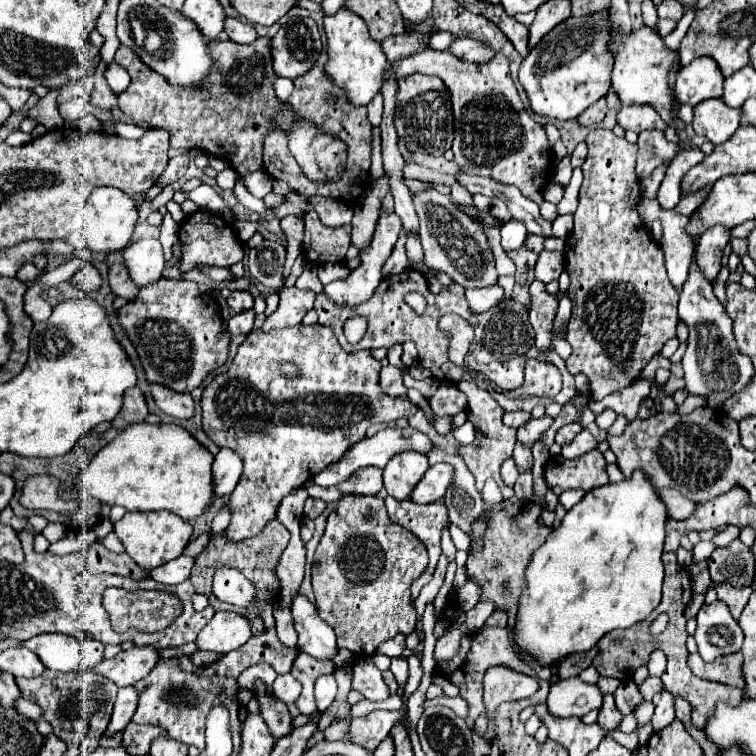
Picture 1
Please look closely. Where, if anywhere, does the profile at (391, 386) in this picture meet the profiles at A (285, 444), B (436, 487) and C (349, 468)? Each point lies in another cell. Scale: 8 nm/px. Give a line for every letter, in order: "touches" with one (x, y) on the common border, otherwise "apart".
A: touches (382, 388)
B: apart
C: apart

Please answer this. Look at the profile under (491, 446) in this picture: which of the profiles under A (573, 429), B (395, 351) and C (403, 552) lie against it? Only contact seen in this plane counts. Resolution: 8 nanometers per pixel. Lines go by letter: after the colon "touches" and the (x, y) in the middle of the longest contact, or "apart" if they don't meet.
A: apart
B: apart
C: apart

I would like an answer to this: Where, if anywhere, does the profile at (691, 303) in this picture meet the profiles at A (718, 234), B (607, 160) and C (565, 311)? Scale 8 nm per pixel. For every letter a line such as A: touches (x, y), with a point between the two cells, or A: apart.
A: touches (701, 273)
B: touches (677, 307)
C: apart

